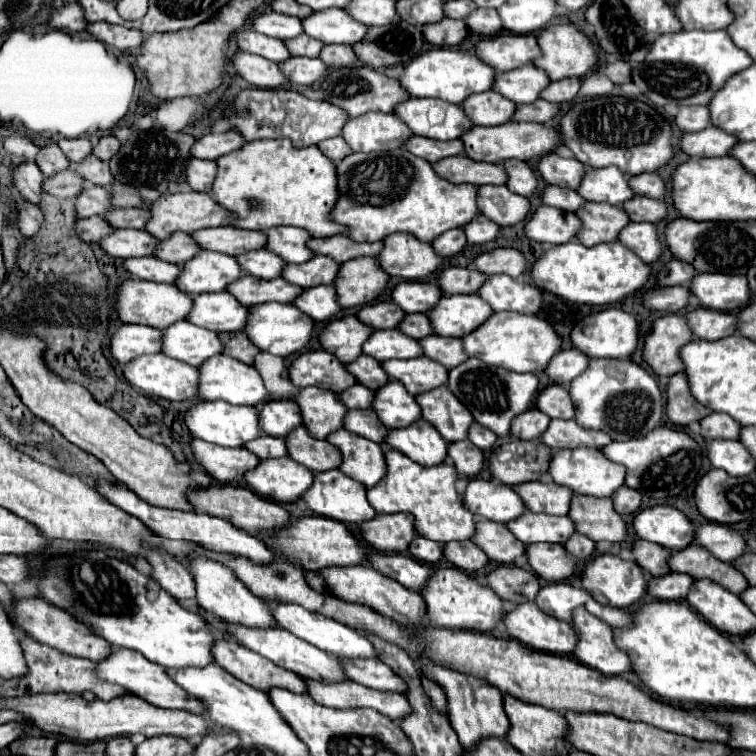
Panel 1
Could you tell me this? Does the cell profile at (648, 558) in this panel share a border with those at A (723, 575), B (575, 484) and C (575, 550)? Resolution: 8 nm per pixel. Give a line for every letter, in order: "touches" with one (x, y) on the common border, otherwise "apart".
A: touches (667, 561)
B: apart
C: apart

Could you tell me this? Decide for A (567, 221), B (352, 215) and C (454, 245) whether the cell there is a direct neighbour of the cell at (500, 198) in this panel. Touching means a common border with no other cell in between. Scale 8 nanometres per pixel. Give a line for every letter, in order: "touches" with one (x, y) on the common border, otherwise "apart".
A: touches (528, 215)
B: touches (476, 200)
C: apart

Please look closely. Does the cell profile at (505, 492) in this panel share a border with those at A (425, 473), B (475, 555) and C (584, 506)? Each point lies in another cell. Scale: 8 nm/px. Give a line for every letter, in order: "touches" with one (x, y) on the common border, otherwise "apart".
A: touches (466, 507)
B: apart
C: apart

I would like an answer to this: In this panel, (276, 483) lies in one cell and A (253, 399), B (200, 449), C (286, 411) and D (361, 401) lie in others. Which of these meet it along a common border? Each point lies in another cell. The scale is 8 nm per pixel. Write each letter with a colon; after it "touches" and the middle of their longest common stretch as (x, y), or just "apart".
A: apart
B: touches (249, 470)
C: apart
D: apart

